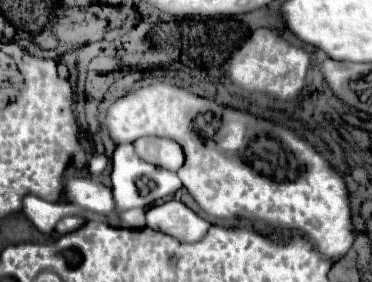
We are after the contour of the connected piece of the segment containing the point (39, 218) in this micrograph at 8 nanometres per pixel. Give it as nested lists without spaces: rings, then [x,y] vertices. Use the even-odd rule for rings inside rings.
[[[27,194],[23,198],[23,214],[35,224],[35,228],[43,234],[49,234],[55,230],[55,224],[63,218],[63,216],[71,216],[71,214],[85,214],[87,218],[95,218],[91,212],[77,208],[77,206],[69,206],[65,202],[47,202],[39,196]]]

